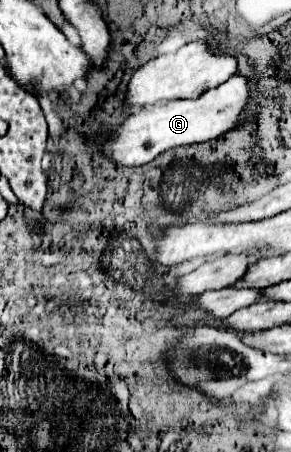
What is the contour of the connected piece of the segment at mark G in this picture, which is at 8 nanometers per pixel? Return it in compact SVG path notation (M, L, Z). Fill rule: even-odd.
M236 73L222 85L204 91L196 99L176 99L176 101L142 107L140 111L134 109L128 115L128 119L116 131L112 131L110 139L102 147L102 153L126 167L144 165L150 163L156 155L174 149L178 145L210 141L232 129L238 129L242 125L242 113L250 101L248 83L250 81L246 75Z

